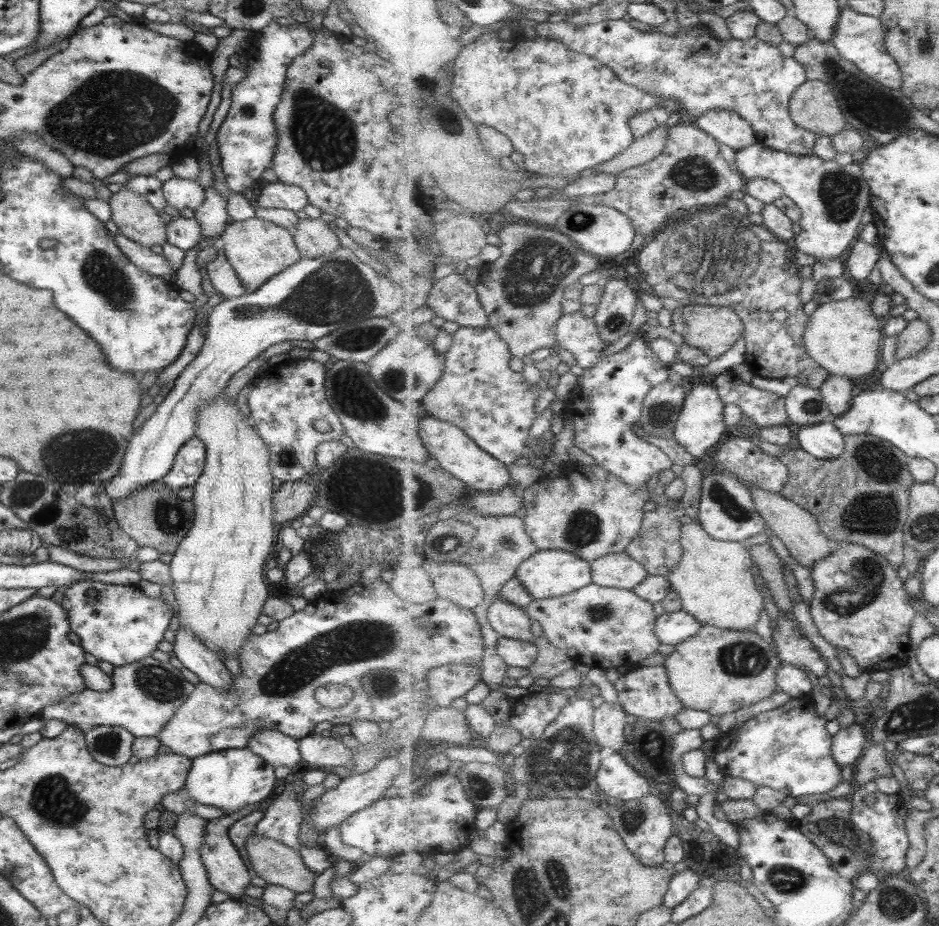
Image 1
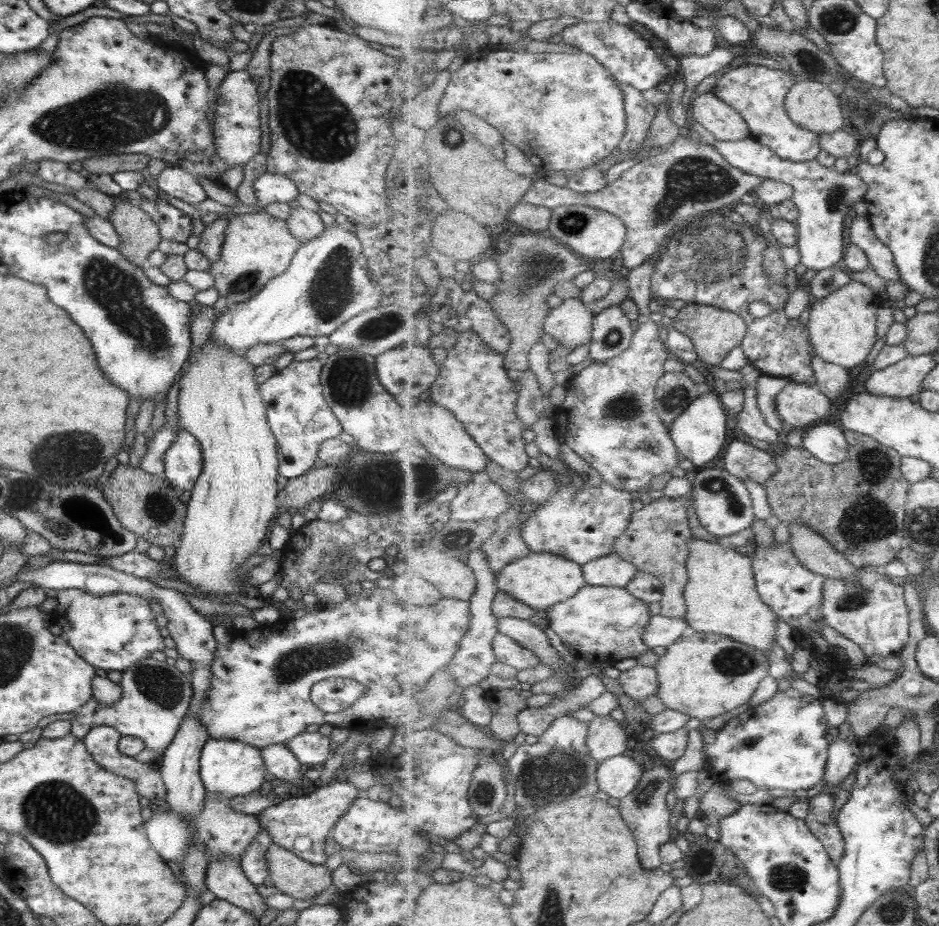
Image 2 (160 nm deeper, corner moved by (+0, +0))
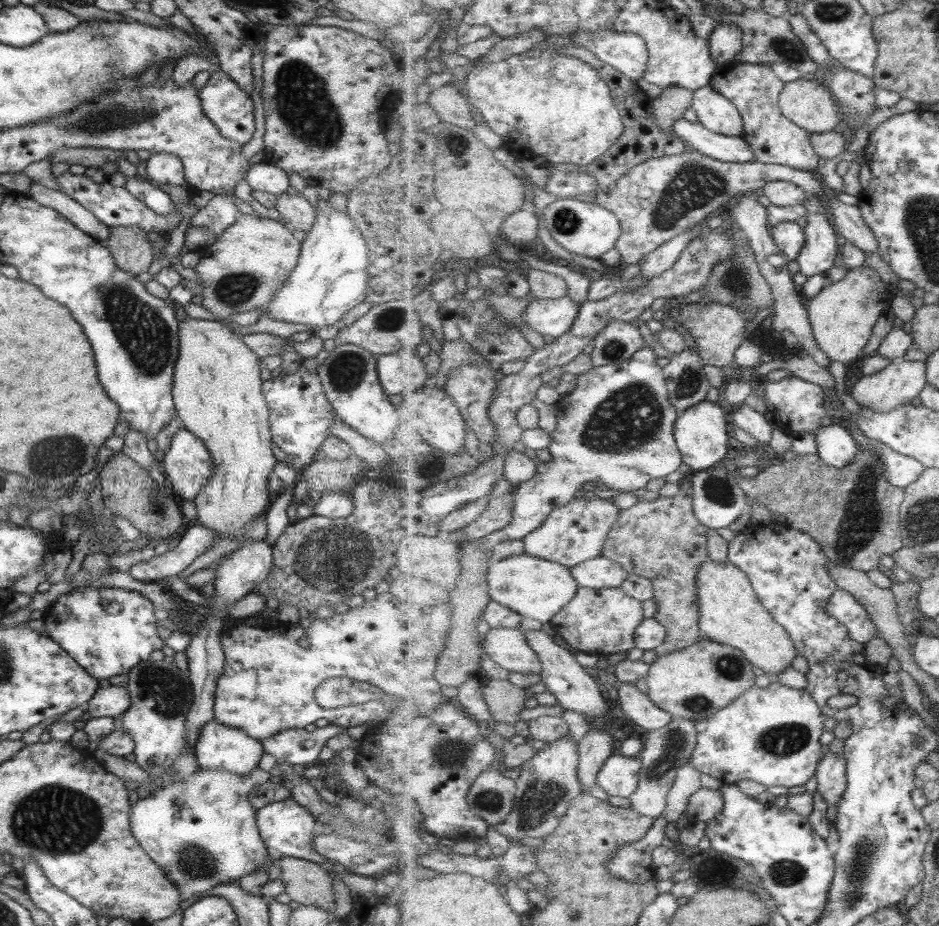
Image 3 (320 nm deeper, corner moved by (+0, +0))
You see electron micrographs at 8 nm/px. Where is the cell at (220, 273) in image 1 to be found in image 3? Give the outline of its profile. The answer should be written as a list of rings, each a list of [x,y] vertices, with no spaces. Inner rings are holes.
[[[214,194],[203,207],[189,219],[188,226],[205,228],[213,234],[221,234],[222,231],[241,216],[237,204],[230,195]]]

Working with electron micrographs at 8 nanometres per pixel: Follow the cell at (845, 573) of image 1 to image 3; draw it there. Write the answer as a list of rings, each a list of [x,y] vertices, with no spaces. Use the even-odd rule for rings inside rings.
[[[841,588],[837,590],[827,603],[826,611],[844,624],[850,637],[861,644],[865,645],[880,637],[879,629],[874,620],[871,620],[870,613],[851,592]]]

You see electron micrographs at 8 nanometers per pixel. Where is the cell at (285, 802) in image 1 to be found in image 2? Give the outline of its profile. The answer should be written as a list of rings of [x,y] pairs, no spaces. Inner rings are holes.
[[[260,826],[258,835],[238,860],[241,872],[253,886],[267,883],[267,872],[263,869],[263,864],[266,862],[265,852],[271,843],[266,830]]]

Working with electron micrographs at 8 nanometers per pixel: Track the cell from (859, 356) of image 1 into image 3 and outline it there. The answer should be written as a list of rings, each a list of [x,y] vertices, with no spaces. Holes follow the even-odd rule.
[[[867,264],[850,269],[845,278],[827,286],[817,296],[807,299],[812,329],[821,350],[826,352],[831,360],[842,362],[845,366],[855,362],[857,358],[863,358],[863,349],[871,340],[874,326],[881,316],[892,308],[893,299],[893,286],[888,285],[881,275]]]

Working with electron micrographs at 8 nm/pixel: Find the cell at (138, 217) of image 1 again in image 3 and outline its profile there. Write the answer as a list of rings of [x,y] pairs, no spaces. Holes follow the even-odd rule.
[[[111,227],[103,245],[110,252],[114,265],[131,275],[147,271],[155,256],[145,232],[138,227]]]

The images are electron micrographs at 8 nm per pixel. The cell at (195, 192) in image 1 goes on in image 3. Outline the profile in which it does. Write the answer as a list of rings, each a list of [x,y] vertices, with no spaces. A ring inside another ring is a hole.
[[[167,153],[150,154],[145,162],[145,172],[150,180],[161,184],[177,186],[185,182],[182,162],[176,156]]]

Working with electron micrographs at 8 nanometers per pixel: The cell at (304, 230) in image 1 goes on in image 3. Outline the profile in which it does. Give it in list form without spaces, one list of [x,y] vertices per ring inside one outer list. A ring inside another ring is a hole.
[[[290,190],[276,195],[274,207],[285,220],[289,231],[306,234],[311,230],[314,207],[298,192]]]

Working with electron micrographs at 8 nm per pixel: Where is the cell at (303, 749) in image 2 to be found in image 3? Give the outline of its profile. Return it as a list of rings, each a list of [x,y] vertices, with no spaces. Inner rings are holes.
[[[330,723],[313,732],[298,728],[280,730],[262,740],[262,752],[274,756],[276,762],[309,766],[317,761],[324,742],[343,732],[343,727]]]

